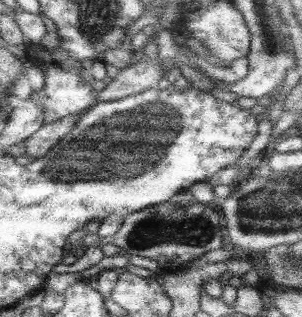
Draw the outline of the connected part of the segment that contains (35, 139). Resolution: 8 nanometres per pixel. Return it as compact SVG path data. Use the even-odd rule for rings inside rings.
M81 112L80 114L72 114L39 125L38 129L23 141L24 155L31 158L32 161L44 156L49 151L49 148L52 148L62 136L65 136L66 132L73 128L75 121L80 118L81 114Z

